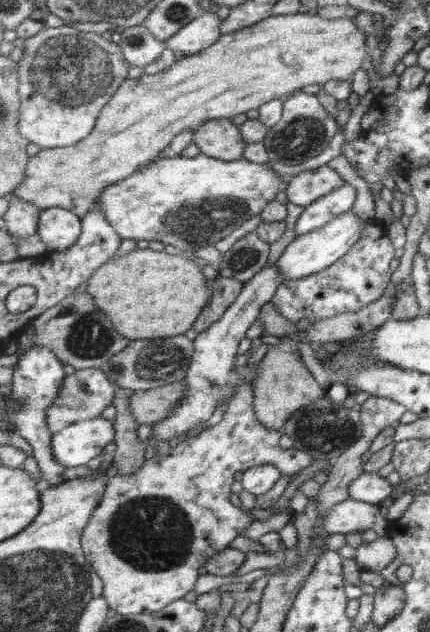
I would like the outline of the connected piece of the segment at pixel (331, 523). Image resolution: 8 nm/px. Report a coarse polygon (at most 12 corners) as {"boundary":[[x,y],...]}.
{"boundary":[[350,497],[323,520],[329,535],[389,536],[381,505]]}

